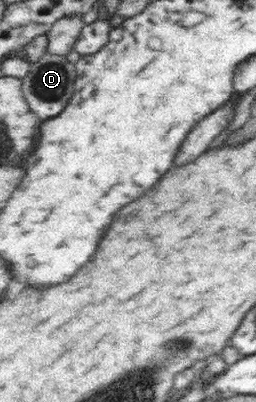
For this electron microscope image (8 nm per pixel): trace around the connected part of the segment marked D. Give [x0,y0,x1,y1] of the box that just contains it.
[22,54,75,122]

